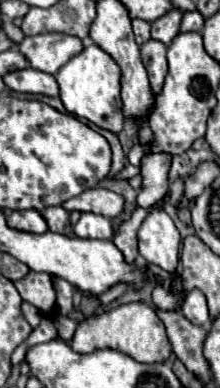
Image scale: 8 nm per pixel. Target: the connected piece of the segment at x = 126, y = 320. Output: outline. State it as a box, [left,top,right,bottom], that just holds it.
[71,302,171,364]

